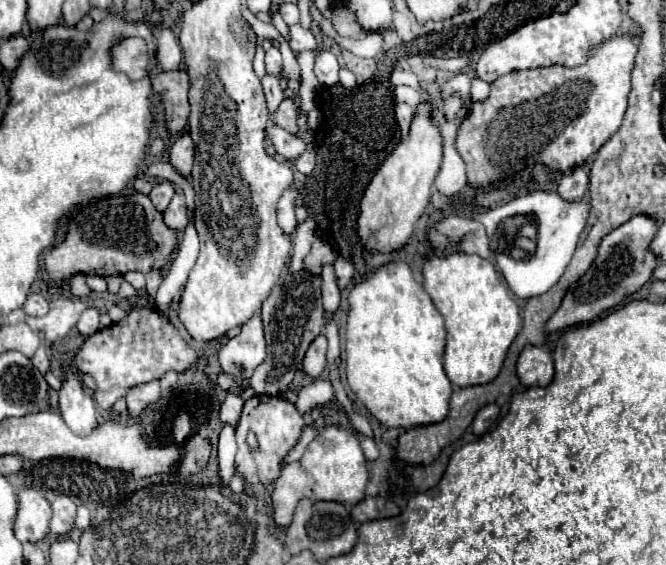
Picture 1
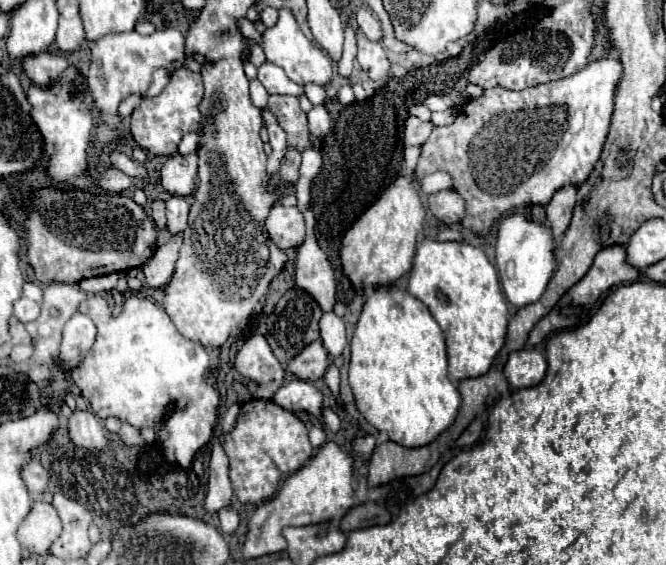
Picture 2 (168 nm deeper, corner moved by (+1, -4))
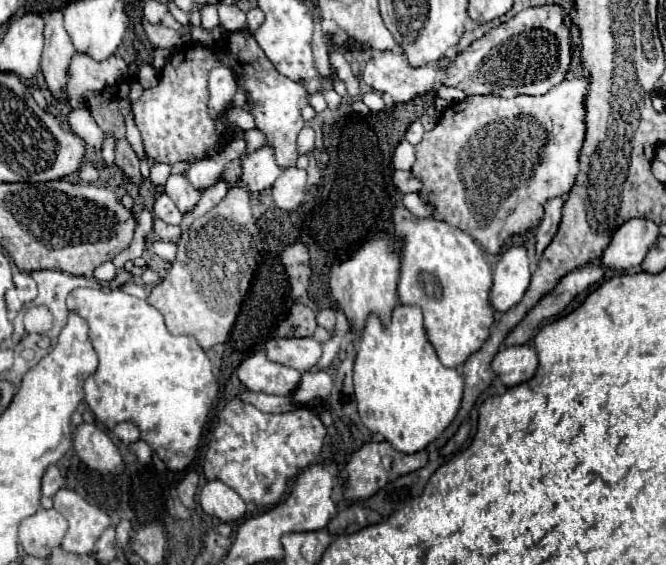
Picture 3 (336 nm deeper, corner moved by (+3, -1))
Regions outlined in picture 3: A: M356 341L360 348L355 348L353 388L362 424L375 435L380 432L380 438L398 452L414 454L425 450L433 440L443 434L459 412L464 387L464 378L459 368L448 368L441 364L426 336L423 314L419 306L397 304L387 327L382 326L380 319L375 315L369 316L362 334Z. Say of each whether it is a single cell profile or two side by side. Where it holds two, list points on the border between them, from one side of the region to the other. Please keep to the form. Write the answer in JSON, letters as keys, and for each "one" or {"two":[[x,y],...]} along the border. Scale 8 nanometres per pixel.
{"A":"one"}

